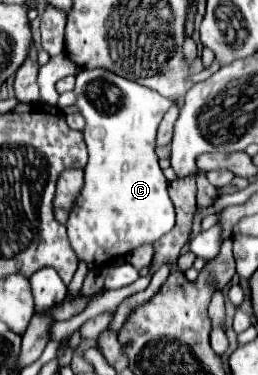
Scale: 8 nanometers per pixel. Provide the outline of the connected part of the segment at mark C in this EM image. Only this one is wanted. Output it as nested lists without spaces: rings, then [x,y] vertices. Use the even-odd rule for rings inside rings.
[[[83,67],[77,73],[77,83],[73,91],[77,95],[75,107],[85,117],[83,137],[87,143],[89,158],[85,167],[85,185],[69,215],[67,231],[73,251],[77,253],[77,257],[89,261],[91,271],[111,261],[115,255],[127,255],[131,249],[143,243],[155,243],[165,233],[169,233],[171,227],[175,227],[175,209],[167,195],[169,183],[161,173],[155,155],[155,133],[165,111],[171,107],[171,101],[139,83],[127,81],[101,67]]]

